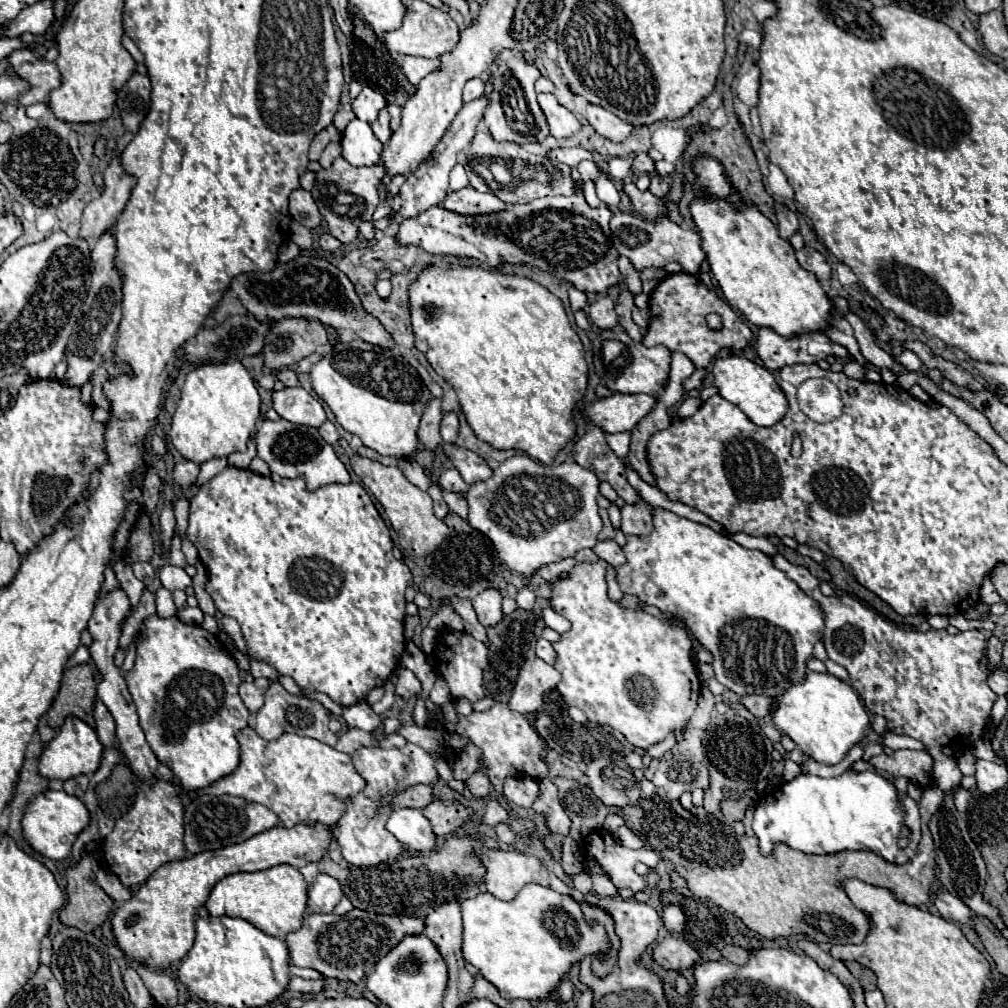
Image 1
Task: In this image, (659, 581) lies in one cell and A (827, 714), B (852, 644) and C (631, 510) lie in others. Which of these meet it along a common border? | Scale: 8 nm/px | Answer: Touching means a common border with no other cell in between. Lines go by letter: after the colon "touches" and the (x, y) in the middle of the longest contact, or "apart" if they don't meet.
A: touches (794, 685)
B: touches (802, 591)
C: touches (652, 528)

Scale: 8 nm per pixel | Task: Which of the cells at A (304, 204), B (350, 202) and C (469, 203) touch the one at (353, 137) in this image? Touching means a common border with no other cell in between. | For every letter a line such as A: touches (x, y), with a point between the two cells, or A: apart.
A: apart
B: touches (355, 165)
C: apart

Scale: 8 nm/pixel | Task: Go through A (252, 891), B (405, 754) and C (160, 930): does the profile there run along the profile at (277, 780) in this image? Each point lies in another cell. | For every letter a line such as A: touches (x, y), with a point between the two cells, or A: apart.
A: apart
B: touches (356, 794)
C: touches (306, 823)

